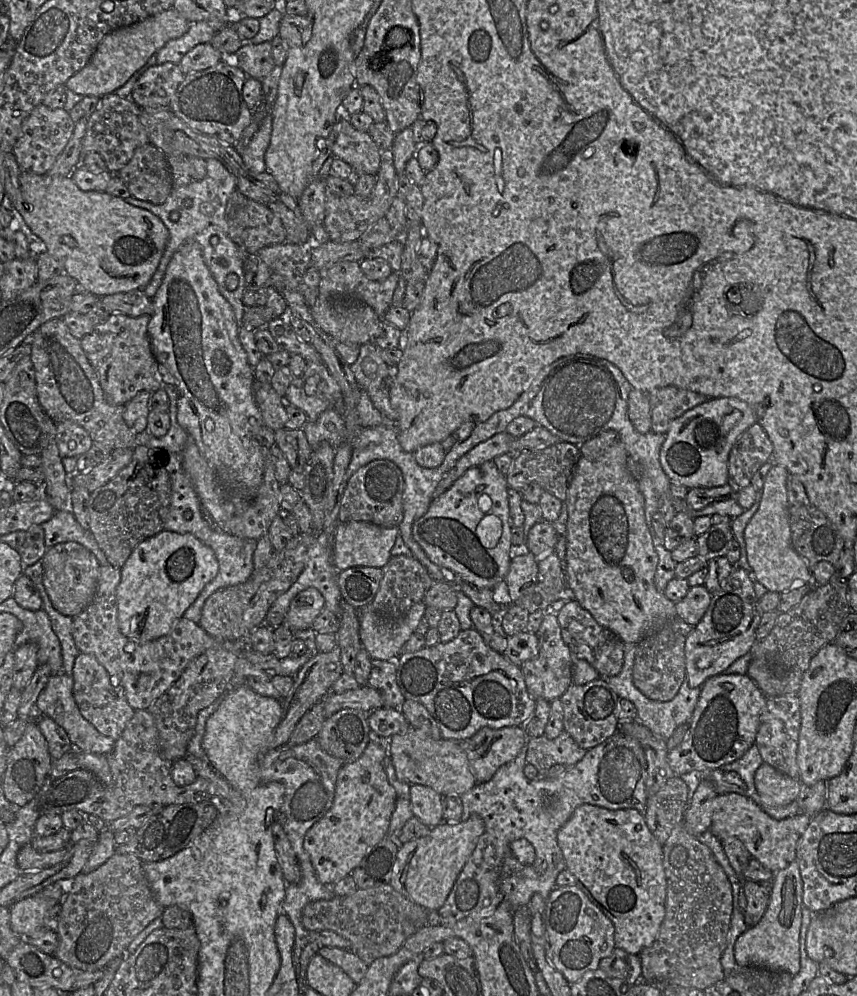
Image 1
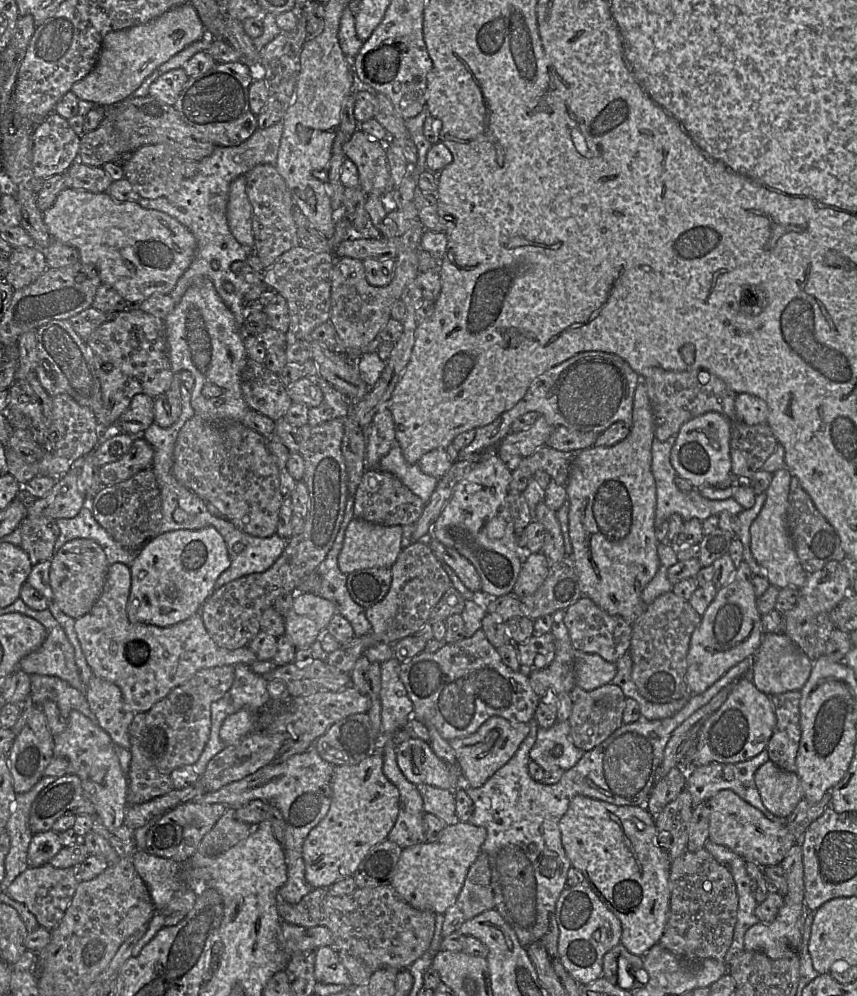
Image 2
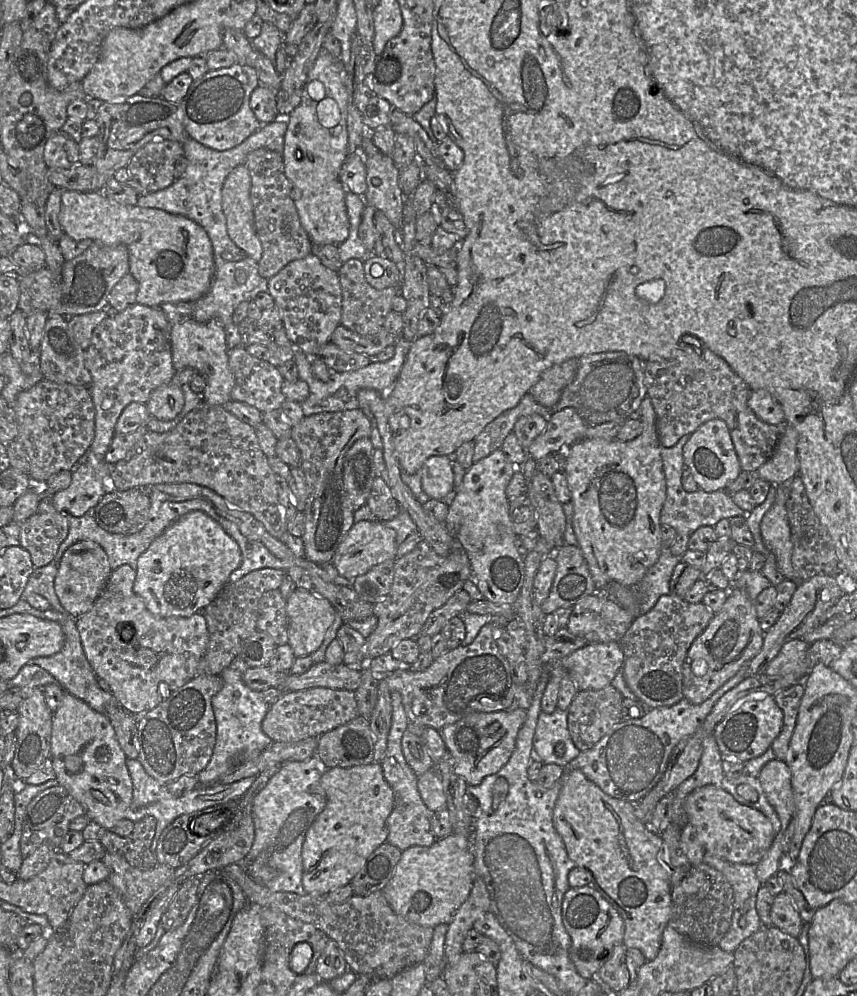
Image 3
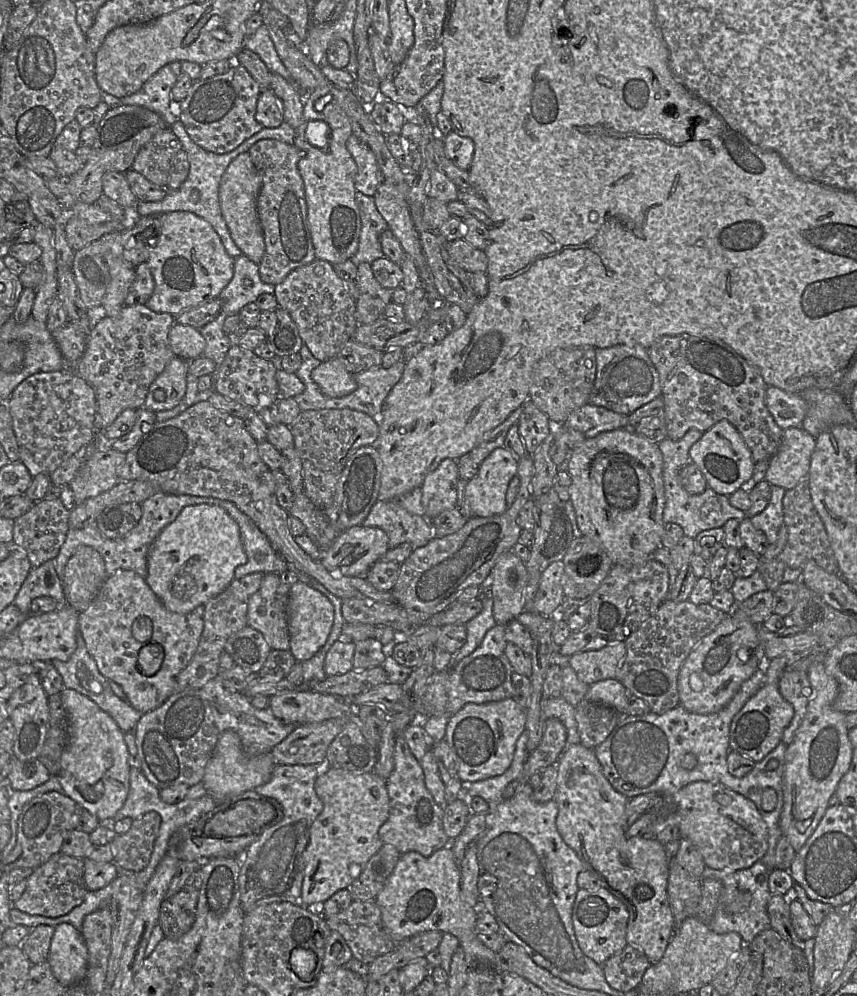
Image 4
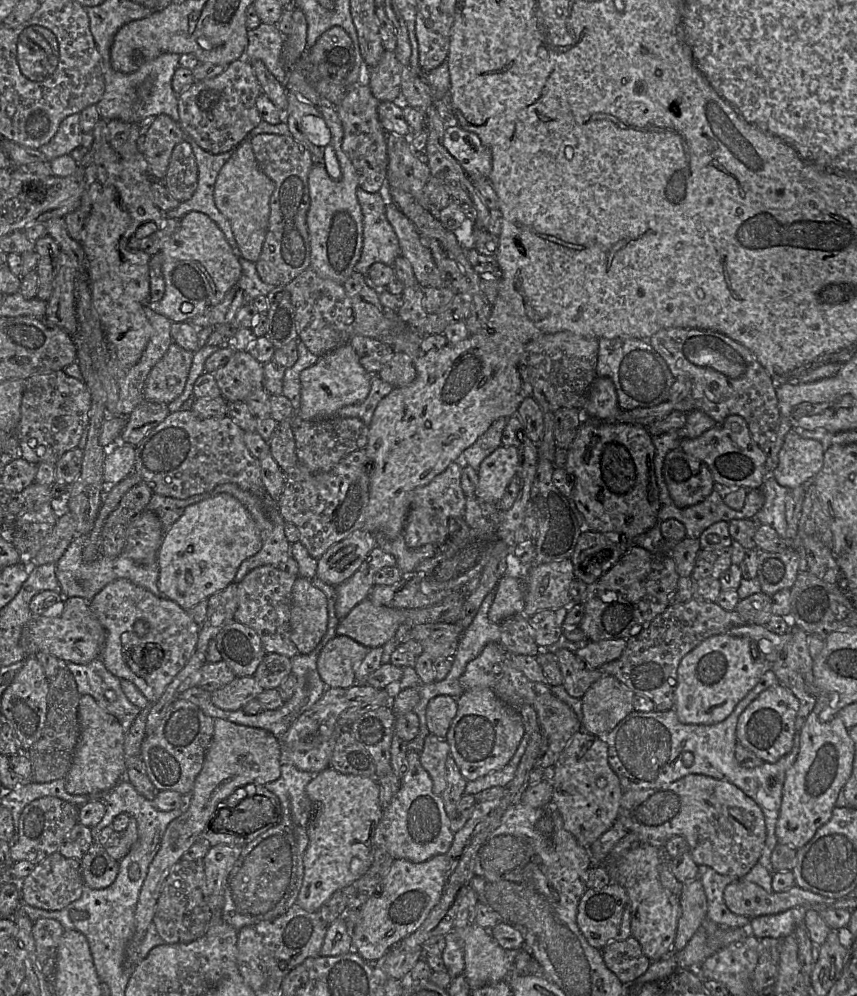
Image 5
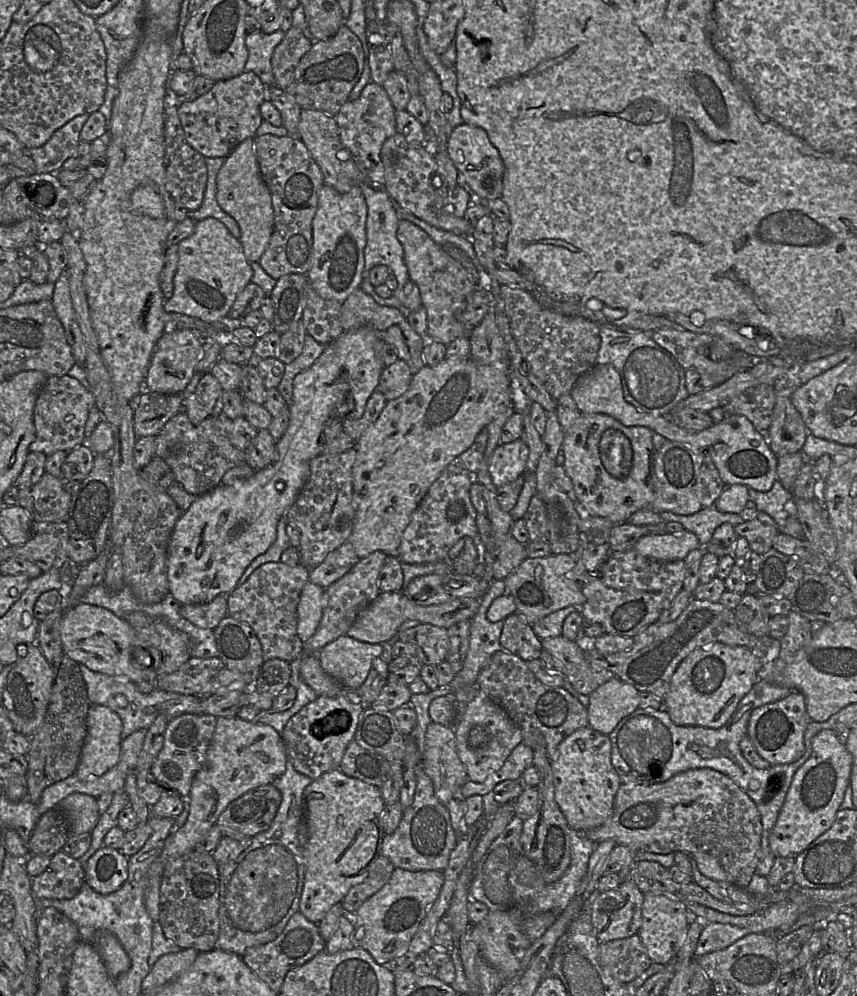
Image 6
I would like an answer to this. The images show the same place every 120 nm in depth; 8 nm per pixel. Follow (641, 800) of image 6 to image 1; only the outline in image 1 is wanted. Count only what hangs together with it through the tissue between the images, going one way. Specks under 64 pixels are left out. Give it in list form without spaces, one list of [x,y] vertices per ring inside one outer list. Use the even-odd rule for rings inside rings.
[[[727,793],[718,795],[713,801],[710,830],[719,840],[727,837],[739,839],[752,858],[776,873],[785,869],[796,859],[798,841],[808,827],[811,818],[805,814],[797,814],[776,820],[763,811],[751,798],[737,793]]]

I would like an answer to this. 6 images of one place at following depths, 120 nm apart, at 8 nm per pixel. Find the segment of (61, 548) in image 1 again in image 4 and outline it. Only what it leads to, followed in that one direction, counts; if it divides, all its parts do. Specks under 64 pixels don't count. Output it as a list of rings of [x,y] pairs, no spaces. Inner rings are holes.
[[[79,546],[62,577],[65,598],[79,613],[85,611],[107,579],[102,556],[90,546]]]

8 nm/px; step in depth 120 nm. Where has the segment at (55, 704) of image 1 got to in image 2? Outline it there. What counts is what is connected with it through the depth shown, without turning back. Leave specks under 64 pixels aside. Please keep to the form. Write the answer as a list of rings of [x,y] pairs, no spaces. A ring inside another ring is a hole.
[[[31,674],[30,682],[30,699],[36,706],[41,706],[45,701],[52,700],[57,704],[65,719],[68,718],[72,710],[77,710],[93,723],[98,724],[85,695],[65,680],[56,676]]]

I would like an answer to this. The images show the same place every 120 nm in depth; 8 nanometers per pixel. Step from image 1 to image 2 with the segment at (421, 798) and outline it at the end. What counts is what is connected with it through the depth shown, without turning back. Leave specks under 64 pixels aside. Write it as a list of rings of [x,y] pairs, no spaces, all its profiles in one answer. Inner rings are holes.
[[[419,784],[416,787],[423,799],[425,813],[435,815],[447,826],[459,822],[455,815],[454,791],[426,784]]]

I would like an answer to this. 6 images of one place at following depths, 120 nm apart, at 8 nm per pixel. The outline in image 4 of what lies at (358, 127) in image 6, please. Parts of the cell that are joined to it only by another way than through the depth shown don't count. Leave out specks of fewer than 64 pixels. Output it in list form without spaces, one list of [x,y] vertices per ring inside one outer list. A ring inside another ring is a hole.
[[[353,134],[348,138],[346,148],[357,165],[355,189],[367,196],[374,196],[378,186],[383,182],[374,153],[367,144]]]

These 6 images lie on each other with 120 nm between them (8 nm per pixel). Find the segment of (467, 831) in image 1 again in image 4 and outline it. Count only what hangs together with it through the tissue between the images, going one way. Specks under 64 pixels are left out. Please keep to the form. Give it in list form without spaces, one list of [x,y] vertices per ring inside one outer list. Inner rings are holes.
[[[449,846],[429,857],[414,851],[402,854],[375,898],[383,926],[395,942],[431,930],[450,933],[458,938],[469,966],[495,968],[496,952],[486,947],[477,936],[478,904],[471,906],[462,899],[460,881],[460,867]]]

